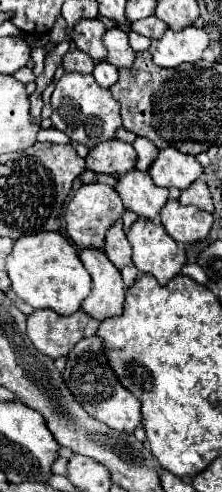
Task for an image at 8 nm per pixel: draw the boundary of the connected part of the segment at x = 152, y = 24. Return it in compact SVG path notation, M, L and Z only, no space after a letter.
M147 16L147 18L143 18L143 20L133 22L131 28L133 28L135 32L139 32L141 36L147 36L147 38L155 40L155 38L163 36L163 32L167 30L167 24L165 24L163 20L159 20L159 18L155 18L155 16Z

